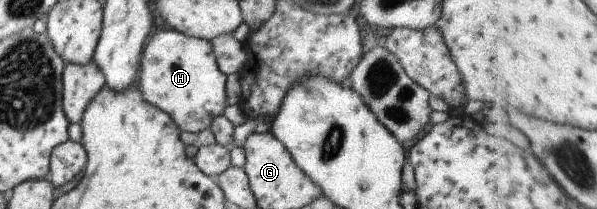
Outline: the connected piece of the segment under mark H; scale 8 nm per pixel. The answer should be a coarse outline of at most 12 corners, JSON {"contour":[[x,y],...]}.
{"contour":[[165,28],[146,42],[142,99],[181,132],[227,107],[211,43]]}

